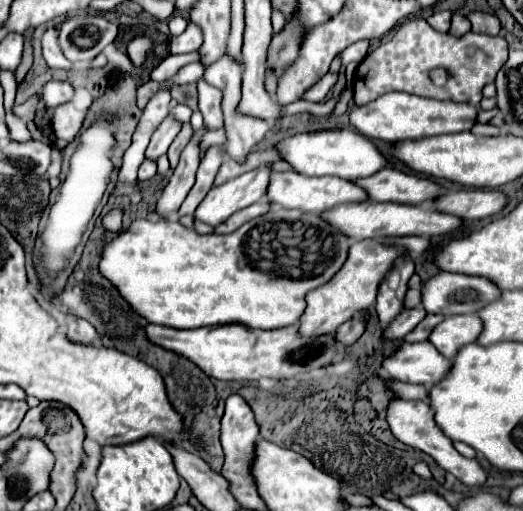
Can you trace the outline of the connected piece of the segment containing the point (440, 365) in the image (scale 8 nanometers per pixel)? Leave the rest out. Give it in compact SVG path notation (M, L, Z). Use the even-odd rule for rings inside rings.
M404 341L390 357L382 361L384 371L404 383L420 383L432 387L448 373L450 361L444 359L428 341L408 343Z

